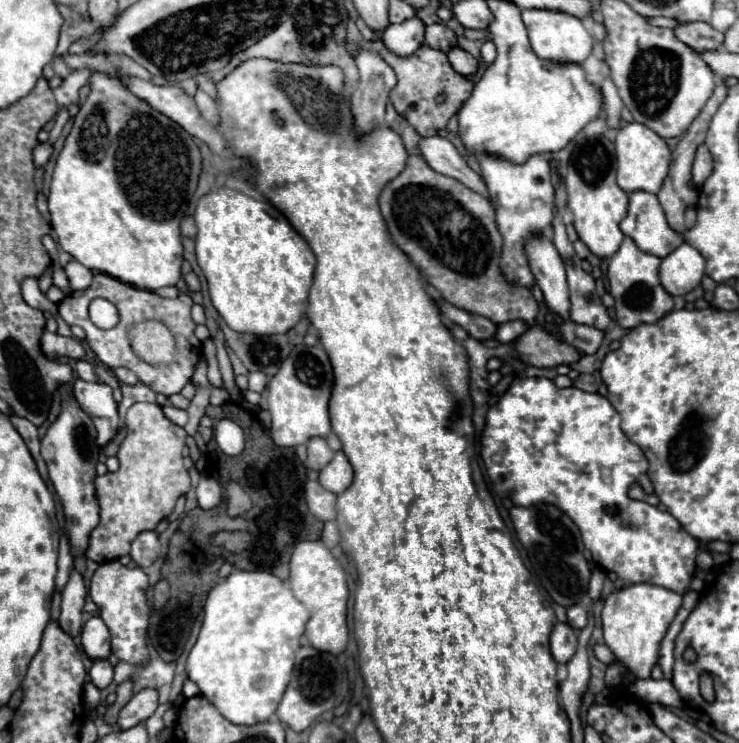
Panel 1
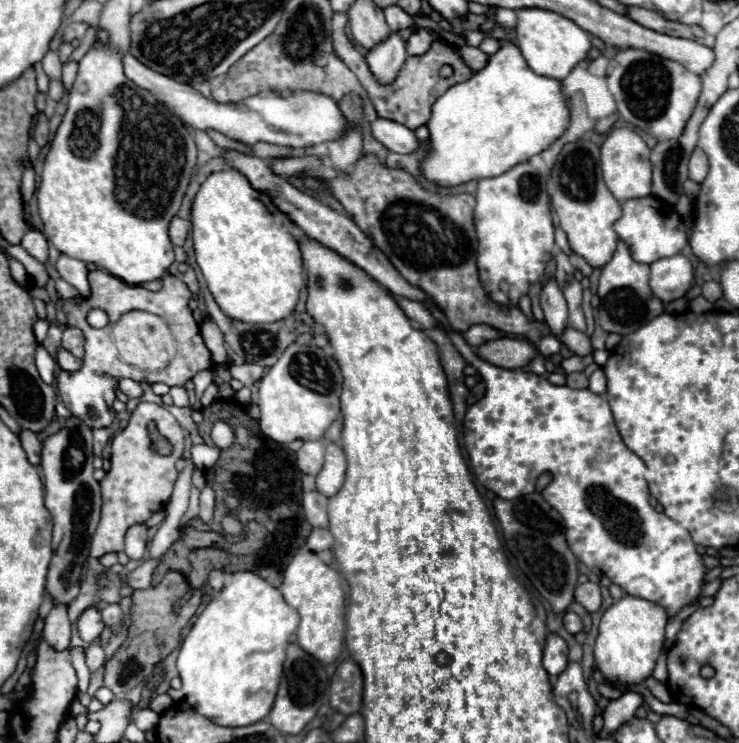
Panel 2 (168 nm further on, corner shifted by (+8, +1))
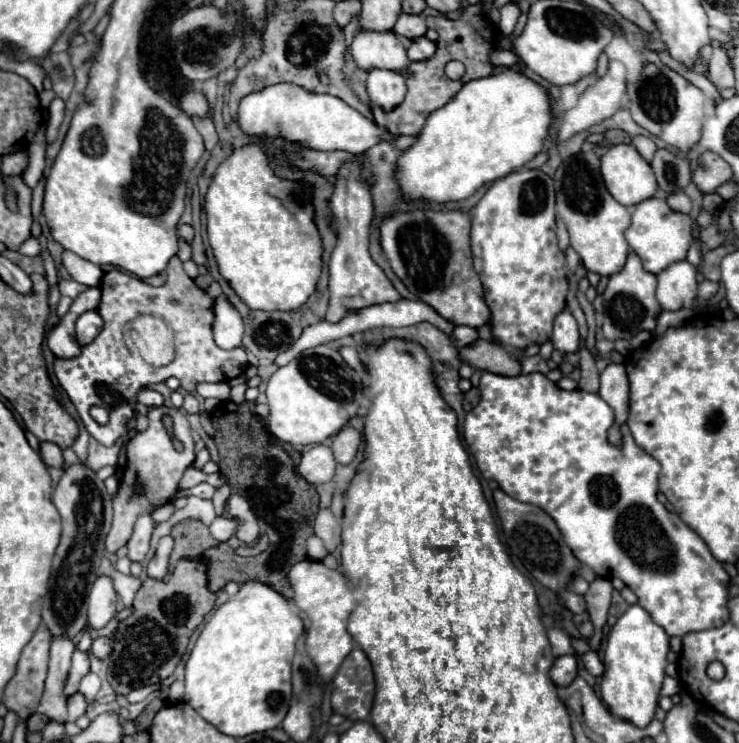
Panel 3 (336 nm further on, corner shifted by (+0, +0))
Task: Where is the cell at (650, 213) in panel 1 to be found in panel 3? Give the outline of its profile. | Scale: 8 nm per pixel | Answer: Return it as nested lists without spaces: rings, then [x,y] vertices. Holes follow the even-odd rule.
[[[652,197],[634,207],[632,225],[626,229],[624,235],[628,245],[634,249],[634,253],[642,259],[644,269],[656,275],[662,269],[666,269],[670,263],[686,259],[686,251],[692,241],[692,223],[694,221],[690,215],[670,209],[666,199]]]

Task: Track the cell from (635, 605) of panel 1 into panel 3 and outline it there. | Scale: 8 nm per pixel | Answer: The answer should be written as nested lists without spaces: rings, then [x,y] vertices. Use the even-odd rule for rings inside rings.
[[[630,605],[626,613],[616,621],[608,633],[604,649],[604,675],[602,675],[602,701],[608,705],[610,713],[634,723],[636,727],[646,727],[654,719],[658,705],[658,693],[664,679],[666,655],[670,651],[670,637],[666,631],[652,621],[652,617],[640,607]]]

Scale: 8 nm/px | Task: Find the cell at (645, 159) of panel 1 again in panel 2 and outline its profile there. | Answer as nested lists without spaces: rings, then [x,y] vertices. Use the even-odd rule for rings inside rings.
[[[616,128],[606,136],[600,148],[600,166],[602,166],[606,188],[612,192],[612,196],[618,202],[626,202],[626,200],[642,198],[650,194],[652,166],[650,166],[648,156],[650,156],[650,148],[642,140],[642,136],[630,128]]]

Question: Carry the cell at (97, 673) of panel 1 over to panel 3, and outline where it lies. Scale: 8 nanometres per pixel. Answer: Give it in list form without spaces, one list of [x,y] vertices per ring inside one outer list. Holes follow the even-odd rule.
[[[100,637],[92,643],[92,655],[98,659],[106,659],[110,655],[110,651],[112,651],[112,643],[106,637]]]

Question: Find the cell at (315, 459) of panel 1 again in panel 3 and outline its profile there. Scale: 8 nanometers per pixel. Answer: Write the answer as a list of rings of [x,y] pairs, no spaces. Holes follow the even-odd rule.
[[[314,445],[302,455],[302,461],[298,465],[298,473],[312,485],[330,481],[334,477],[334,471],[336,461],[328,445]]]

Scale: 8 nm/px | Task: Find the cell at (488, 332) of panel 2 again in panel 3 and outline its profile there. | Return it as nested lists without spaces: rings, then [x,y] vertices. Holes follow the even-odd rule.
[[[456,327],[454,329],[452,341],[454,341],[456,347],[466,347],[466,345],[470,345],[476,339],[478,339],[478,331],[474,327]]]

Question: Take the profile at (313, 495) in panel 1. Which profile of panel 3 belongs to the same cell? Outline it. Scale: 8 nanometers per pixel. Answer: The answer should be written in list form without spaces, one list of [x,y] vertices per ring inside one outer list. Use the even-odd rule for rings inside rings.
[[[320,509],[314,523],[314,533],[326,543],[326,549],[332,553],[340,545],[340,521],[330,509]]]

